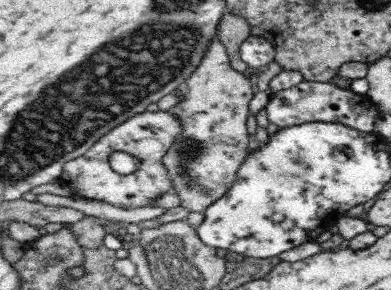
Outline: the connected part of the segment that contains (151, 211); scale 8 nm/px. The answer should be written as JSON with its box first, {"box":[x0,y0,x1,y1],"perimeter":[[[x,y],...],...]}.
{"box":[36,193,164,224],"perimeter":[[[49,193],[38,194],[36,201],[46,206],[62,206],[80,210],[85,216],[94,216],[102,220],[137,224],[140,221],[151,220],[164,214],[164,208],[154,206],[137,207],[135,209],[122,209],[108,203],[86,198],[74,199],[73,197],[58,196]]]}

